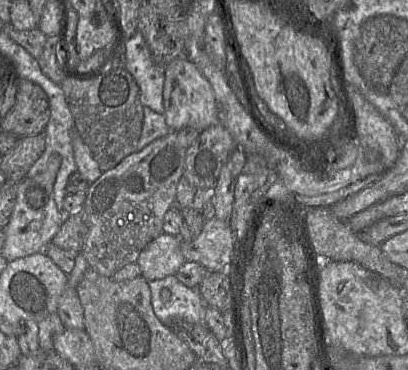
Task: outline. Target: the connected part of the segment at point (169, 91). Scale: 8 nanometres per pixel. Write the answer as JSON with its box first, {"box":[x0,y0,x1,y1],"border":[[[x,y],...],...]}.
{"box":[164,59,219,132],"border":[[[174,59],[165,66],[164,76],[164,116],[171,130],[179,131],[185,127],[192,127],[202,132],[219,123],[212,87],[194,63],[186,59]]]}

